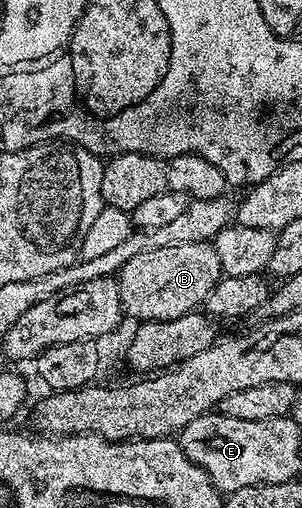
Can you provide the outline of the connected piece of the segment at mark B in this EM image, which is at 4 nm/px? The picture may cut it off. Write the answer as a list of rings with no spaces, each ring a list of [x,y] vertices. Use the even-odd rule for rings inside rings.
[[[213,243],[185,244],[184,246],[164,246],[149,248],[124,262],[124,266],[116,273],[120,298],[125,315],[134,322],[147,320],[171,320],[186,316],[199,306],[205,305],[210,291],[218,285],[224,273],[220,266],[220,258],[216,254]]]

